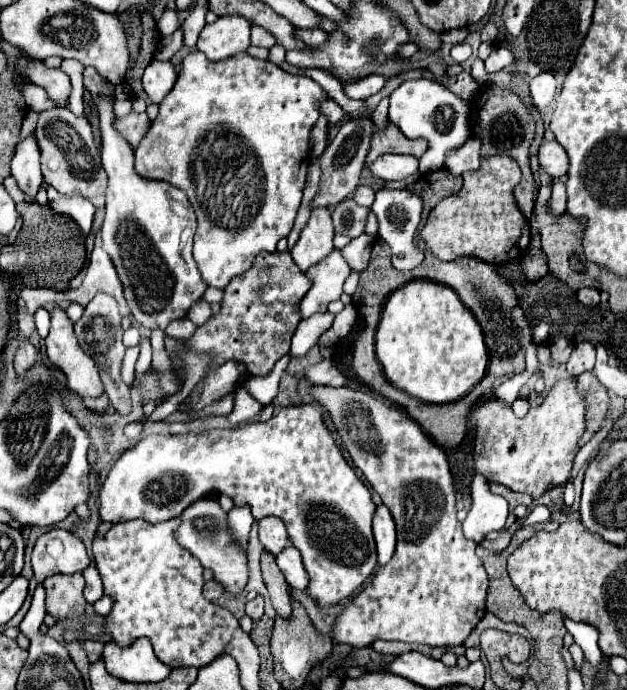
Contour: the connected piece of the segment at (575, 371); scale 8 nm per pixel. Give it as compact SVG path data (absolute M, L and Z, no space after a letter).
M580 343L580 345L574 347L574 351L572 351L570 361L566 363L566 367L568 367L570 375L578 377L584 371L592 371L594 369L594 361L596 361L594 345L592 343Z

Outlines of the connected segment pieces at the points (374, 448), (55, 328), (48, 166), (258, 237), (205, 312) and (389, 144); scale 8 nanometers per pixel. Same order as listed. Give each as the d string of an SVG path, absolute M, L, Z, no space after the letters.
M312 385L308 393L310 397L314 397L316 403L320 403L328 411L334 431L346 445L350 459L362 471L372 489L382 497L382 503L390 509L398 529L396 553L390 559L390 563L380 567L374 579L368 583L368 587L340 613L334 627L336 643L368 647L376 639L386 639L424 643L430 647L462 645L486 613L488 575L474 553L476 543L464 537L462 523L456 519L456 493L446 453L440 447L436 447L434 441L422 431L422 427L416 421L412 421L404 411L398 411L386 405L384 401L374 399L366 391Z
M54 307L50 311L50 331L48 331L48 337L44 341L46 341L46 353L48 353L50 363L56 365L66 375L64 389L68 393L78 395L82 401L98 399L98 397L106 395L106 389L102 385L102 379L98 373L98 365L94 365L94 361L78 345L78 339L74 333L74 323L70 321L70 317L66 315L66 311L62 307Z
M48 109L40 113L34 135L42 149L42 173L48 185L56 187L62 195L80 195L96 209L104 207L106 171L100 163L100 151L94 143L88 119L76 117L70 109Z
M200 51L190 53L190 55L184 57L176 85L162 99L160 113L158 113L156 121L152 121L148 133L144 135L140 145L136 147L136 171L144 177L154 177L154 179L168 181L170 185L182 189L188 195L188 199L190 199L190 203L196 211L196 217L198 217L198 229L196 229L196 235L194 235L194 261L196 261L198 271L200 271L200 275L202 275L202 279L208 287L224 289L230 283L230 279L234 279L234 277L242 275L246 269L250 269L254 259L260 253L264 253L264 251L274 253L278 241L288 237L288 233L292 231L294 219L296 219L296 213L298 213L298 207L300 207L300 201L302 201L306 171L308 171L308 165L310 165L310 133L312 133L314 123L320 117L322 103L328 101L328 99L330 99L330 95L316 81L312 81L308 75L292 75L292 73L280 69L278 65L270 63L270 61L254 59L248 53L242 53L242 55L232 57L230 61L222 61L222 63L208 61L206 55L200 53Z
M196 301L192 303L192 307L188 309L188 319L194 323L194 325L204 325L208 319L212 317L212 311L210 311L210 305L206 301Z
M386 121L384 129L378 129L374 125L374 133L372 133L372 143L366 155L366 167L376 161L378 157L386 155L386 153L398 153L398 155L414 155L414 157L422 157L422 153L426 151L426 141L422 139L408 139L404 137L404 133L398 131L396 125L392 125L392 121Z

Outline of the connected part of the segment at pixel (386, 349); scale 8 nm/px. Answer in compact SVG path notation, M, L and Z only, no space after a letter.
M414 279L388 295L376 329L376 355L392 385L426 403L450 403L466 395L488 365L488 349L474 315L450 287L426 279Z

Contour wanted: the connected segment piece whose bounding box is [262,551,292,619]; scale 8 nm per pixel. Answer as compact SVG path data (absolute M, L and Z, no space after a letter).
M264 551L262 553L262 577L268 587L268 595L272 601L272 607L276 609L276 615L282 619L292 617L292 601L288 593L288 583L282 575L282 571L274 563L274 555Z

